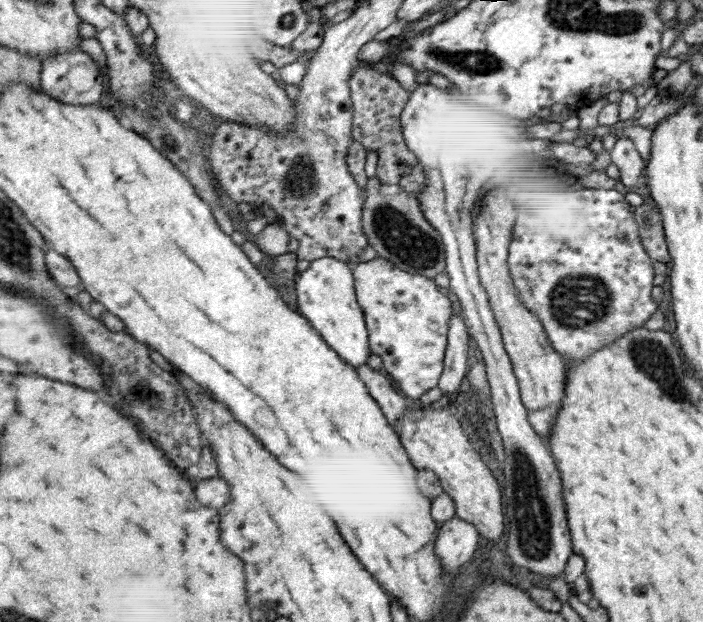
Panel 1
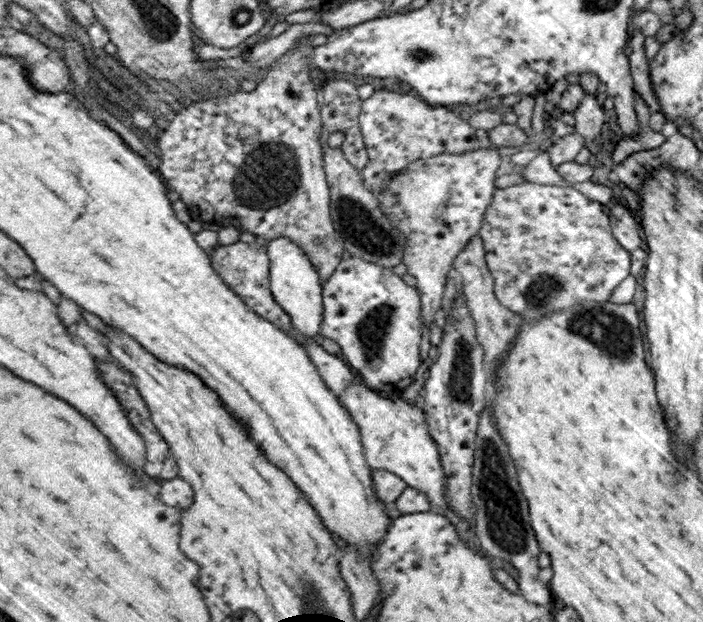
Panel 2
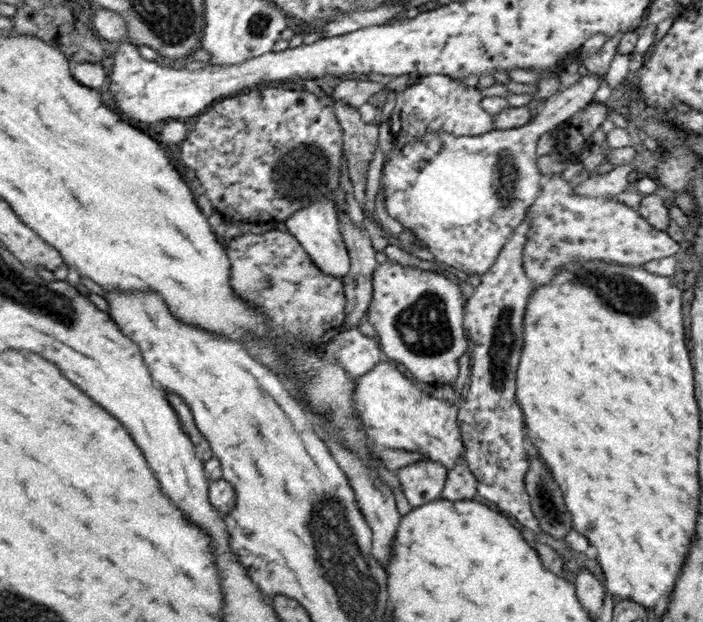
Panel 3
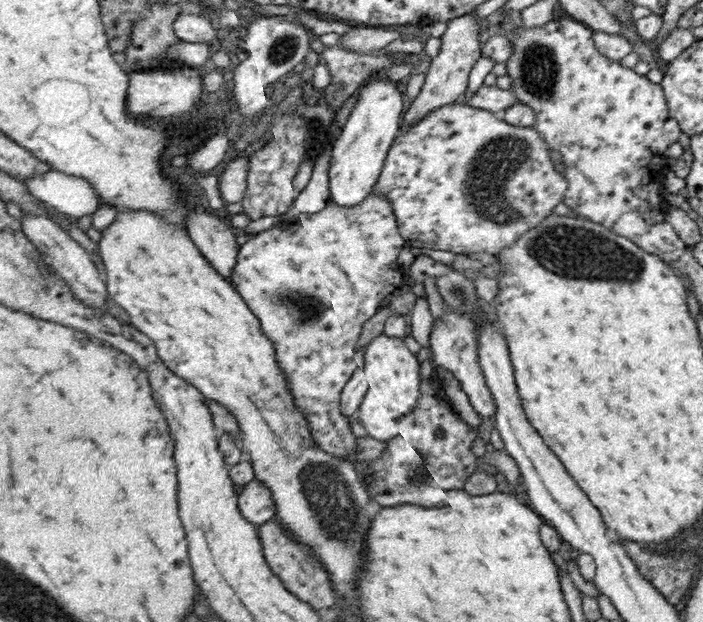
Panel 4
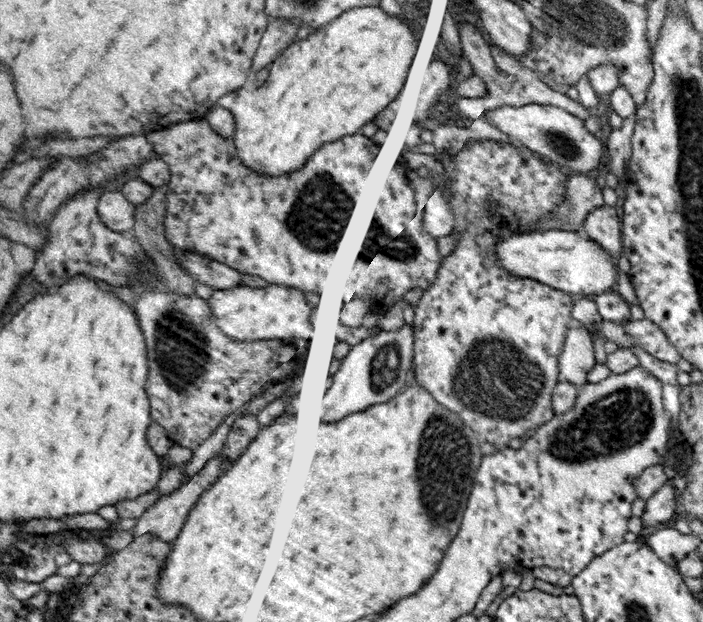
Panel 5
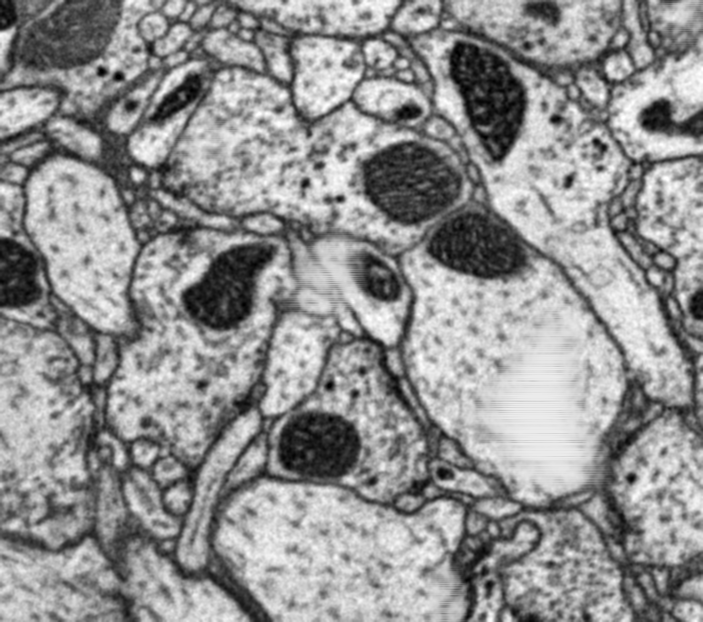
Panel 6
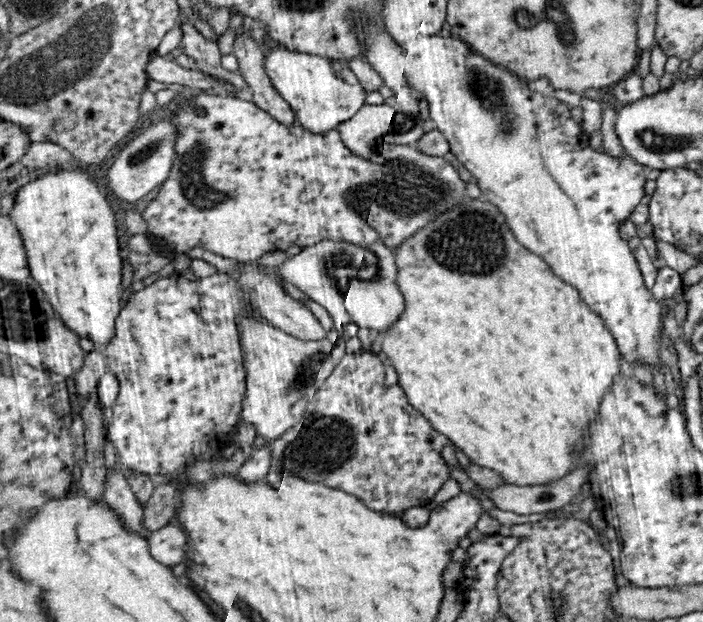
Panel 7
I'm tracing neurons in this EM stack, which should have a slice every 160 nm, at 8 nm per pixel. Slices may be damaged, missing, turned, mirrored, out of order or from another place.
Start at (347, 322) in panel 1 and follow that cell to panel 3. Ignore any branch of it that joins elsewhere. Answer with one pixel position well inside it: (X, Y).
(317, 227)

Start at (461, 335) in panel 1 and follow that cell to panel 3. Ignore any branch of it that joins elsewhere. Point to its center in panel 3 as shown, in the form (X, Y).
(464, 196)

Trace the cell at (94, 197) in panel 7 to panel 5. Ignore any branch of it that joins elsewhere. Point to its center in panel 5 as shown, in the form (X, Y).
(325, 88)

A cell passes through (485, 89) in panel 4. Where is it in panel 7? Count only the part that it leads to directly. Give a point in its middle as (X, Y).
(379, 133)

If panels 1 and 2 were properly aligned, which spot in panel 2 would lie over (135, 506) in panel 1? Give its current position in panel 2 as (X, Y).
(107, 504)

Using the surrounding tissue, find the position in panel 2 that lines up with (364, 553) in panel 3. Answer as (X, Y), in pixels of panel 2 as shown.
(316, 560)

